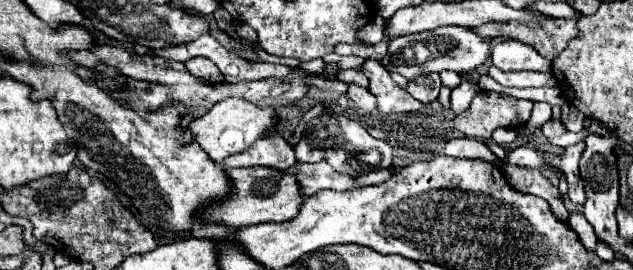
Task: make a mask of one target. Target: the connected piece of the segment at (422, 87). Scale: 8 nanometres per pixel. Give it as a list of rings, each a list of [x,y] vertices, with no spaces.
[[[436,72],[422,74],[414,80],[410,80],[404,86],[404,90],[420,102],[434,102],[438,98],[438,92],[440,92],[440,76]]]

